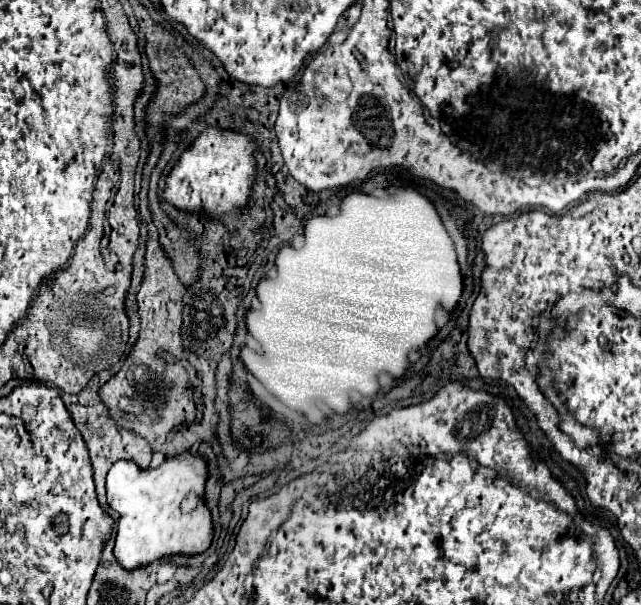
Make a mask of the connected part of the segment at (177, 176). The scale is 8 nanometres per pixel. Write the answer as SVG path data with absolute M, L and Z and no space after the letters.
M209 127L195 143L183 151L179 163L167 177L165 199L183 211L203 213L233 213L243 211L249 201L251 187L255 183L255 159L251 153L255 145L243 137L243 133L227 133L223 129Z

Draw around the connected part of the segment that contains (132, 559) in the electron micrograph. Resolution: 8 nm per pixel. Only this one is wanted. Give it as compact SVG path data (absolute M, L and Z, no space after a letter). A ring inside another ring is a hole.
M191 451L167 457L155 469L141 469L133 459L119 459L109 469L107 503L115 513L119 513L115 533L115 557L125 569L147 565L163 555L203 553L211 545L213 519L203 499L207 477L207 459ZM191 491L195 491L201 497L199 507L191 513L183 513L181 501Z

